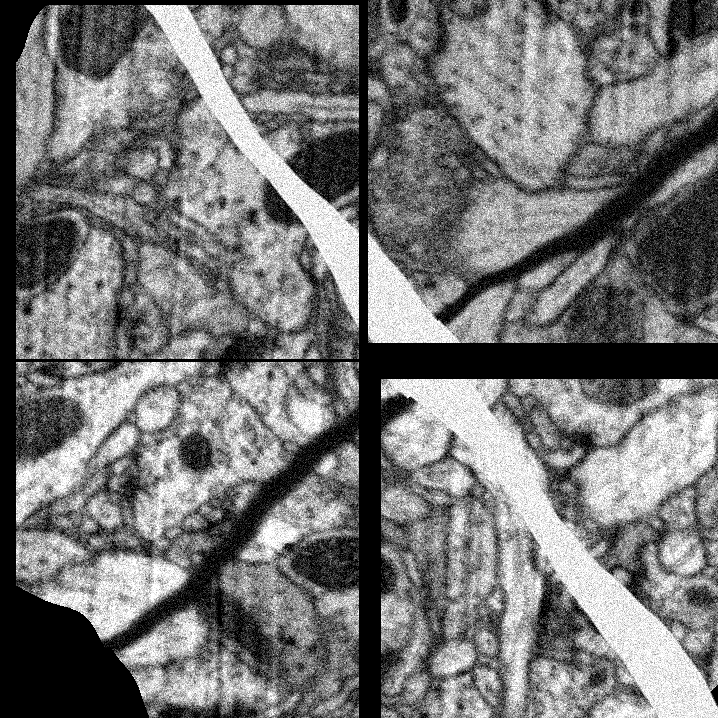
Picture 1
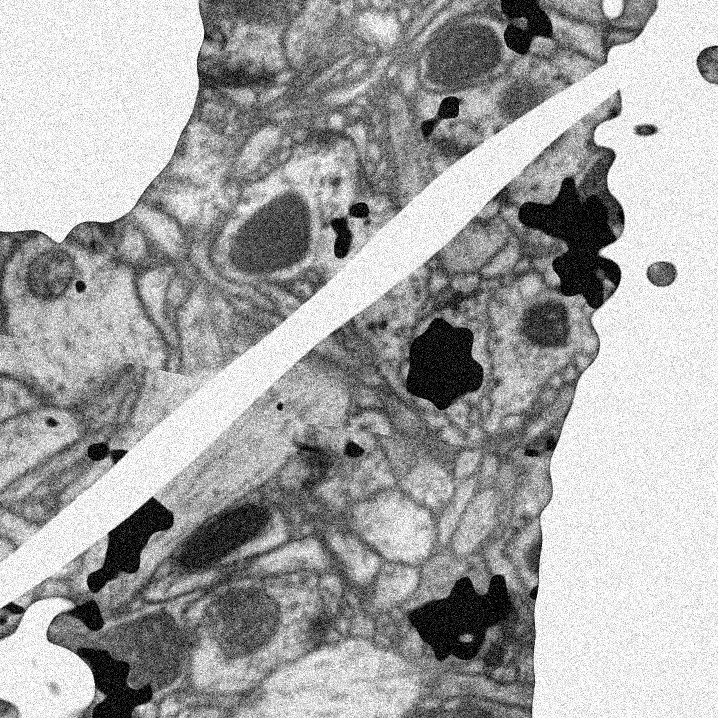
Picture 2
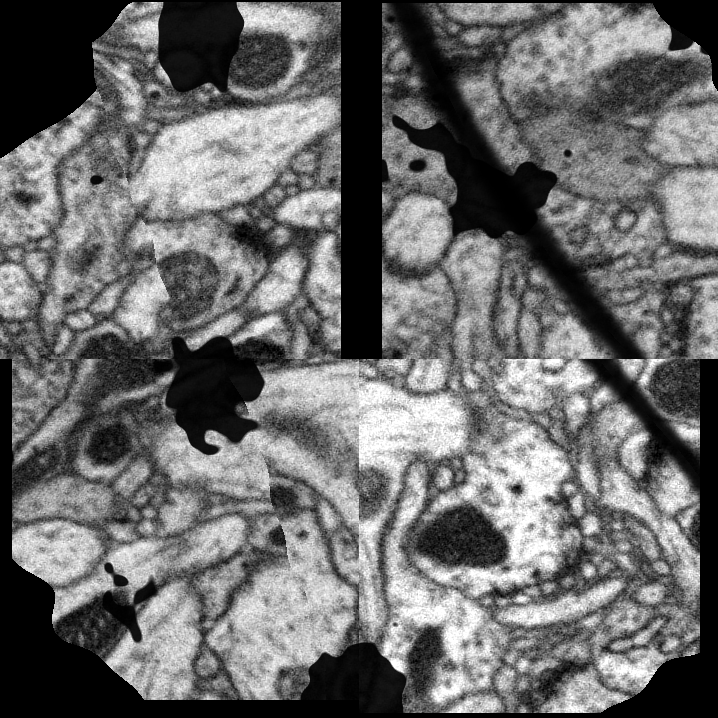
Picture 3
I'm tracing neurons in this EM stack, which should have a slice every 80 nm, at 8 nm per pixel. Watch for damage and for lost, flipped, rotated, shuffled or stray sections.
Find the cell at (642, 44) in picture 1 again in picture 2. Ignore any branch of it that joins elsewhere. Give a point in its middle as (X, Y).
(8, 397)

